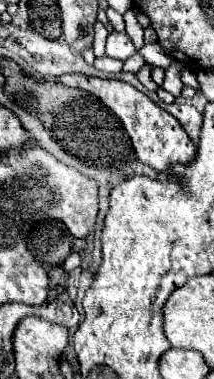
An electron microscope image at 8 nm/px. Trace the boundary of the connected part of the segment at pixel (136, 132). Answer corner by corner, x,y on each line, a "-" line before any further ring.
66,73
54,79
60,81
66,87
78,87
92,95
96,95
124,125
128,131
134,151
138,159
150,167
154,167
160,173
168,173
168,167
172,163
190,163
196,155
196,145
186,137
184,129
178,125
178,121
164,109
160,109
154,101
150,101
144,93
140,93
136,87
118,81
118,79
98,79
98,77
86,77
80,73

